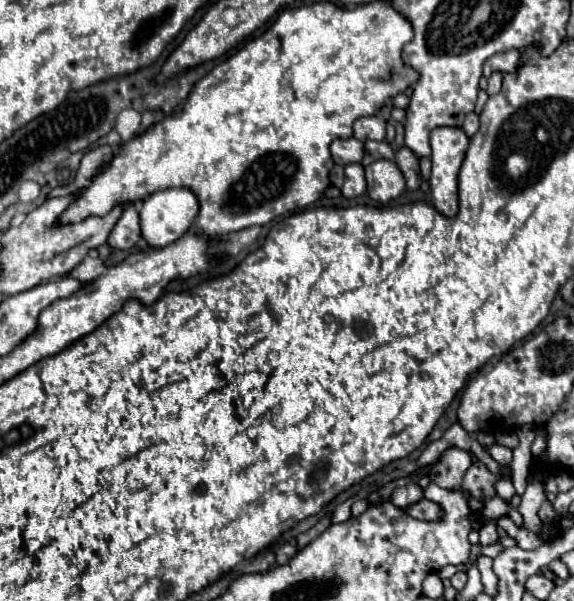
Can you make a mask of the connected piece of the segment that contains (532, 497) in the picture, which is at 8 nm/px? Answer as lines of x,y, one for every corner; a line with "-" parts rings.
540,482
528,484
528,490
522,496
522,502
518,506
518,512
524,516
524,528
530,532
540,532
542,522
538,518
538,510
544,502
544,486

